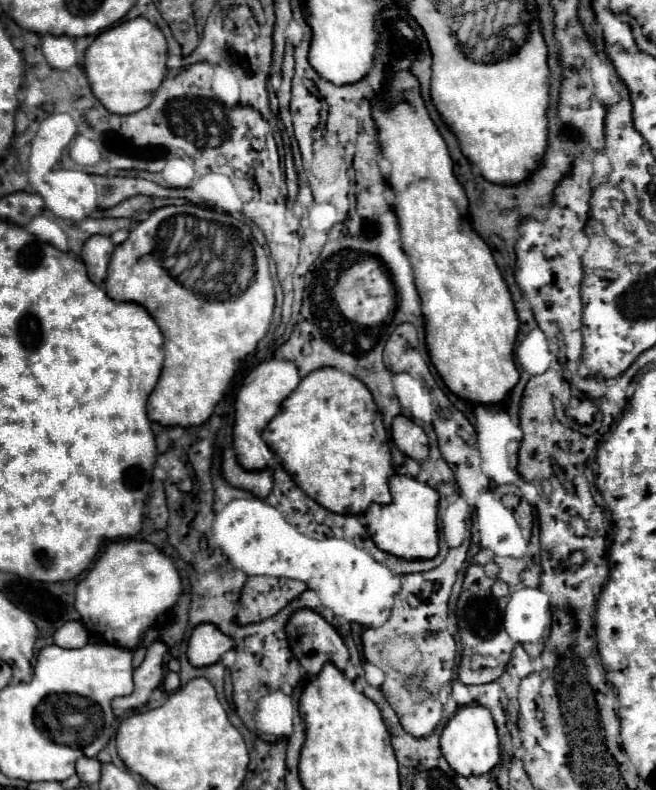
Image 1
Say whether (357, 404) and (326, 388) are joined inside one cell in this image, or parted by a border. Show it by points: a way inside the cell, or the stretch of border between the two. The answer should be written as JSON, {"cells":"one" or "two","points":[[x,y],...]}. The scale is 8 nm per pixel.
{"cells":"one","points":[[353,407]]}

